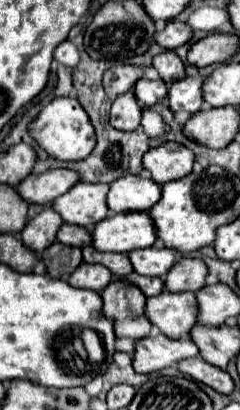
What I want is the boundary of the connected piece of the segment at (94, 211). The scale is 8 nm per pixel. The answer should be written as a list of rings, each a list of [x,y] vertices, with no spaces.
[[[77,183],[65,195],[53,201],[53,209],[63,217],[63,221],[73,225],[91,227],[99,219],[107,219],[111,213],[107,207],[107,183]]]

